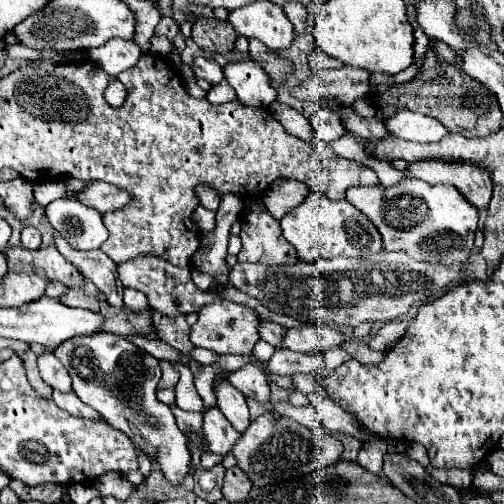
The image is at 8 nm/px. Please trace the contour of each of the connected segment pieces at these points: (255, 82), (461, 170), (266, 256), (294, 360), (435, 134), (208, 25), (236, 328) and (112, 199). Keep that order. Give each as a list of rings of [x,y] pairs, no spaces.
[[[228,63],[224,75],[244,105],[268,107],[272,101],[276,101],[276,89],[272,89],[268,73],[264,73],[258,63]]]
[[[416,161],[408,169],[410,177],[422,179],[430,185],[448,183],[454,185],[466,201],[484,209],[492,199],[492,179],[486,169],[472,163],[448,163],[448,161]]]
[[[250,211],[242,219],[242,251],[238,261],[264,265],[294,265],[298,261],[296,249],[284,239],[280,223],[268,211]]]
[[[276,349],[268,367],[276,375],[316,373],[324,365],[324,353],[296,353],[290,349]]]
[[[408,109],[396,113],[392,119],[384,123],[392,135],[402,137],[406,141],[416,141],[416,143],[434,143],[448,133],[440,121]]]
[[[214,17],[210,19],[198,19],[192,27],[192,39],[194,43],[210,53],[228,53],[234,49],[238,33],[228,21],[218,21]]]
[[[218,299],[212,305],[206,305],[204,309],[200,309],[198,321],[192,325],[190,341],[196,347],[210,349],[214,353],[248,355],[248,353],[252,353],[252,347],[260,339],[256,327],[258,327],[258,315],[256,315],[256,311],[252,311],[250,307],[240,305],[240,303],[232,303],[232,301]]]
[[[94,181],[94,183],[88,183],[80,193],[76,193],[74,199],[80,201],[82,205],[98,209],[100,213],[106,213],[106,211],[124,207],[130,201],[130,193],[126,193],[124,189],[118,189],[116,185]]]

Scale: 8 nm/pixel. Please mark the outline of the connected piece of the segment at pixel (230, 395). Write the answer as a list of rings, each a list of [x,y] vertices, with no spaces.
[[[214,381],[212,389],[216,393],[216,405],[224,413],[224,417],[230,421],[230,425],[238,431],[244,433],[246,427],[250,425],[248,417],[248,407],[244,395],[232,387],[228,381]]]

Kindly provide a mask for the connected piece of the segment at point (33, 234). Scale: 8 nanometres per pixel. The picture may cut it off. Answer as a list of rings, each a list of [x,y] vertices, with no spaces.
[[[24,227],[24,231],[22,231],[22,247],[24,249],[38,249],[40,243],[42,243],[40,231],[34,229],[34,227]]]

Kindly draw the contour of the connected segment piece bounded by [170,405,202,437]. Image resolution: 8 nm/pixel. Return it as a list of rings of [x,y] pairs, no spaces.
[[[170,405],[172,407],[172,413],[174,413],[174,417],[176,417],[176,423],[180,425],[180,429],[186,433],[186,429],[196,429],[198,431],[198,435],[202,437],[202,429],[200,429],[200,425],[202,425],[202,421],[200,421],[200,413],[192,413],[192,411],[182,411],[182,409],[178,409],[176,405]]]

